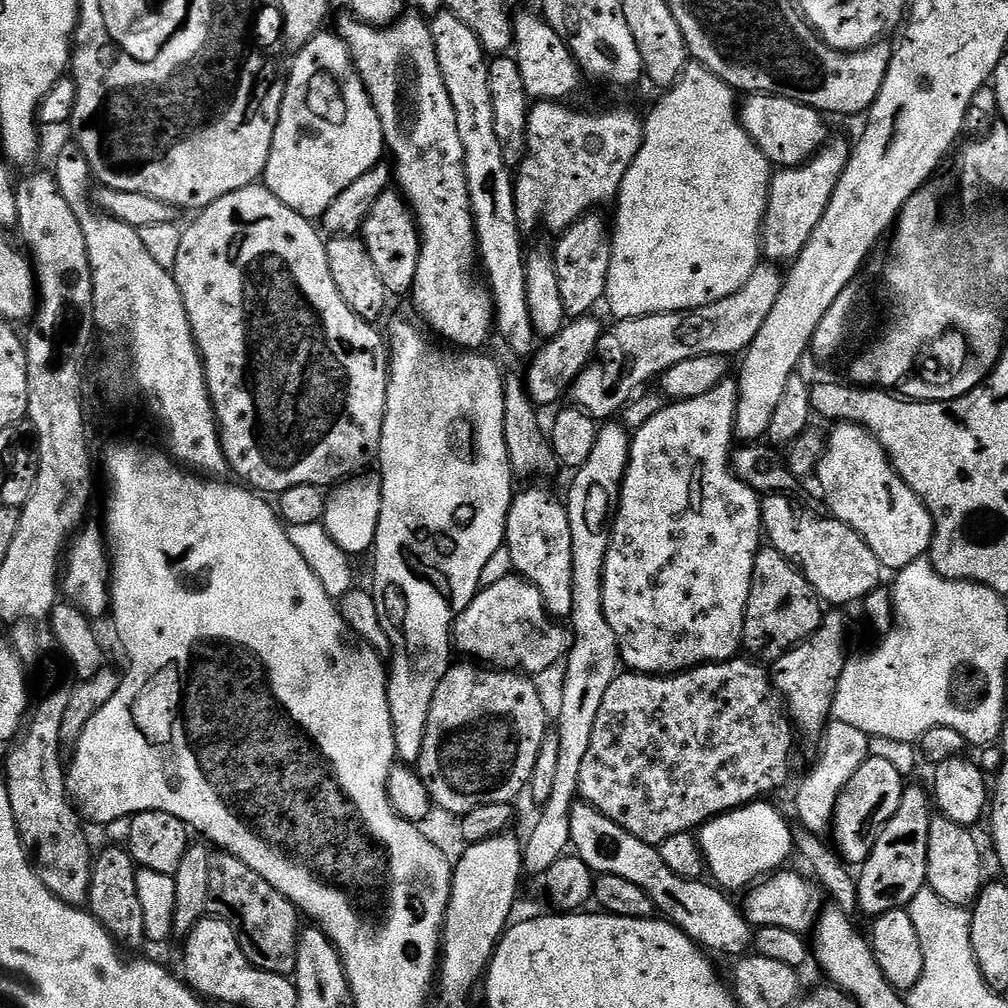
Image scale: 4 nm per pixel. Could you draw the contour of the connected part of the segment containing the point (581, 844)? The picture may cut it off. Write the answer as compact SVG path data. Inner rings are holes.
M583 802L573 803L570 838L575 855L580 856L586 866L590 866L592 873L601 876L618 874L618 878L626 878L626 882L642 886L642 890L646 890L646 894L650 894L656 903L657 913L663 914L669 924L681 928L695 944L709 953L721 952L724 956L740 958L751 949L748 947L752 944L752 936L754 940L753 925L748 923L737 901L735 904L732 901L735 899L727 891L704 878L691 880L674 874L674 870L662 862L657 845L634 838L634 834L622 830L618 822L610 822L610 818L606 818L594 806Z

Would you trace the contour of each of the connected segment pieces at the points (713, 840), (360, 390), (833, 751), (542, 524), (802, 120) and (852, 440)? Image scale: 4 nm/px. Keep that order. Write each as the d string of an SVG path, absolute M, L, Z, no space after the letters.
M753 802L751 804L745 804L743 808L736 808L732 812L724 812L721 816L714 817L713 820L709 820L707 824L699 829L698 839L700 841L700 853L704 856L707 871L710 873L710 876L712 872L713 877L711 876L711 879L715 881L721 889L727 890L729 893L736 894L739 888L741 888L741 890L747 890L751 888L753 884L771 876L772 873L781 871L781 869L787 865L784 863L791 858L792 854L794 856L794 848L792 852L792 828L788 825L787 818L784 817L774 805L768 803L772 802Z
M260 182L218 198L218 202L199 209L195 216L196 221L182 231L178 262L174 262L170 271L178 282L186 314L190 318L190 330L196 339L196 349L200 352L200 360L204 364L206 386L216 411L216 425L220 427L220 441L229 469L233 473L236 471L247 487L260 494L279 494L290 490L290 486L307 484L335 486L349 476L371 469L377 463L382 442L390 348L385 337L384 340L380 337L375 323L358 318L358 314L354 314L354 310L350 310L346 302L342 302L342 294L338 294L338 286L334 286L334 278L330 278L330 262L326 258L328 246L317 225L302 214L290 210L286 202L278 202L272 191Z
M832 720L824 729L819 741L820 757L817 758L812 773L801 782L800 789L796 792L796 816L806 831L827 833L831 829L832 815L846 782L850 782L850 778L858 774L858 766L862 766L870 758L869 739L869 736L862 734L862 730L848 725L847 722Z
M528 488L525 492L517 491L512 498L508 511L508 525L504 531L506 547L510 550L512 567L525 580L530 581L542 594L548 615L553 618L571 617L574 594L572 593L572 539L570 522L565 501L560 500L548 488Z
M752 94L739 105L738 115L750 138L766 154L769 164L777 169L796 168L817 155L818 149L829 139L825 117L817 108L794 102L783 96Z
M837 423L836 428L827 433L827 444L814 469L814 480L820 483L820 492L828 503L833 517L850 526L863 538L866 546L874 550L874 558L878 558L881 569L899 570L910 566L910 562L921 559L932 546L932 515L930 510L906 486L906 482L896 473L894 465L888 461L882 446L869 432L858 424Z

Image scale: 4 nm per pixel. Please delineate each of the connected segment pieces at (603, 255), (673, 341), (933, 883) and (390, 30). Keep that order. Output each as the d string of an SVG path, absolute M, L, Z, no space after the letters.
M589 214L576 220L559 237L554 244L556 269L558 270L558 287L562 293L562 306L573 317L580 318L596 303L605 299L604 291L610 274L612 257L612 233L610 224L600 214Z
M761 262L746 278L746 286L726 298L701 308L694 308L687 312L655 312L653 316L637 316L634 320L621 320L615 326L612 336L616 339L616 352L612 360L616 364L624 363L620 368L620 377L608 368L608 364L601 358L593 359L592 363L585 366L582 374L573 382L570 389L570 400L575 407L590 414L597 422L608 422L624 408L624 403L639 390L643 384L648 384L663 376L667 368L673 368L678 362L686 362L686 358L702 358L703 356L722 356L732 358L732 355L743 353L758 338L758 330L762 330L762 322L766 322L766 314L774 310L774 302L778 302L778 294L784 286L784 276L781 269L771 262Z
M939 814L933 815L930 822L927 887L932 888L939 898L965 909L975 904L986 883L980 844L972 834L969 829L958 826L958 822L950 822L950 818Z
M412 10L401 15L392 24L375 28L373 24L363 24L355 16L345 14L340 20L338 35L346 42L358 74L374 102L374 110L378 110L384 147L387 155L392 155L390 164L394 169L395 183L400 183L399 191L416 217L416 225L420 227L418 270L414 273L410 301L420 311L419 319L428 320L427 327L441 341L460 350L483 349L488 335L493 335L494 332L492 293L487 287L480 285L479 288L476 285L476 276L472 273L472 260L474 264L478 249L476 223L472 217L472 203L466 186L462 138L458 138L458 118L454 118L454 102L450 100L450 94L446 94L446 82L442 82L442 70L438 70L438 54L429 21Z

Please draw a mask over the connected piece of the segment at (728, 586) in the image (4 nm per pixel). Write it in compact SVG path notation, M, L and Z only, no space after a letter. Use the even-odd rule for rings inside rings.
M726 378L718 386L714 386L714 390L706 390L706 394L702 394L698 398L690 398L689 400L678 400L675 402L665 403L665 408L661 412L656 412L637 432L631 437L628 445L628 465L626 466L626 474L622 482L622 490L620 491L620 507L616 510L616 519L612 521L612 537L610 538L610 546L606 550L606 562L604 563L604 573L602 574L602 606L606 614L606 622L610 622L610 630L614 630L614 638L620 647L621 661L631 671L641 674L675 674L677 672L686 672L689 668L697 668L700 664L720 664L723 660L733 659L741 651L744 643L744 619L746 618L746 602L750 598L750 586L752 585L752 575L754 574L754 558L756 553L762 547L762 521L760 519L761 497L750 486L746 486L732 473L731 459L732 449L734 447L734 433L736 431L736 404L740 401L740 386L735 379Z

